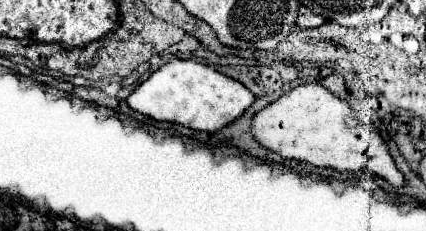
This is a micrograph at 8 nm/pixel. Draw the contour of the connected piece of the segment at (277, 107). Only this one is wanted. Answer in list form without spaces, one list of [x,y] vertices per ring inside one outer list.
[[[302,84],[282,94],[264,110],[254,114],[250,132],[262,148],[272,150],[286,160],[300,160],[318,168],[334,168],[350,174],[370,170],[392,186],[404,184],[404,176],[396,170],[378,130],[370,122],[364,124],[356,120],[354,110],[344,100],[318,84]]]

